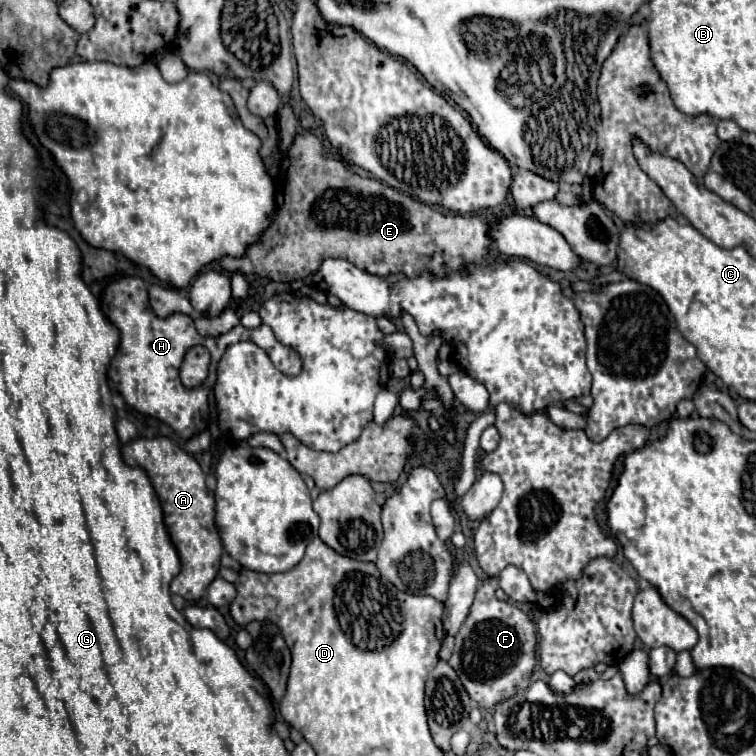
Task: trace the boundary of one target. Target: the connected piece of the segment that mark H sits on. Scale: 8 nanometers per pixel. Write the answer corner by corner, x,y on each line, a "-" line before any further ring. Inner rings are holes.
123,276
109,280
106,291
100,299
100,307
104,315
120,329
120,345
118,345
118,353
110,363
108,377
114,381
114,385
118,387
118,391
122,393
122,397
130,407
134,407
144,415
150,415
168,423
182,439
190,439
206,427
204,417
208,413
210,391
216,383
216,365
228,345
238,341
250,341
258,345
268,353
274,365
286,375
296,375
302,369
302,361
298,353
280,345
268,325
260,325
256,329
244,329
242,325
238,325
230,333
220,337
200,337
194,327
194,321
188,315
174,313
166,319
160,319
150,309
146,285
138,277
-
194,345
204,345
210,351
212,355
210,377
200,387
186,389
180,381
180,365
186,351

